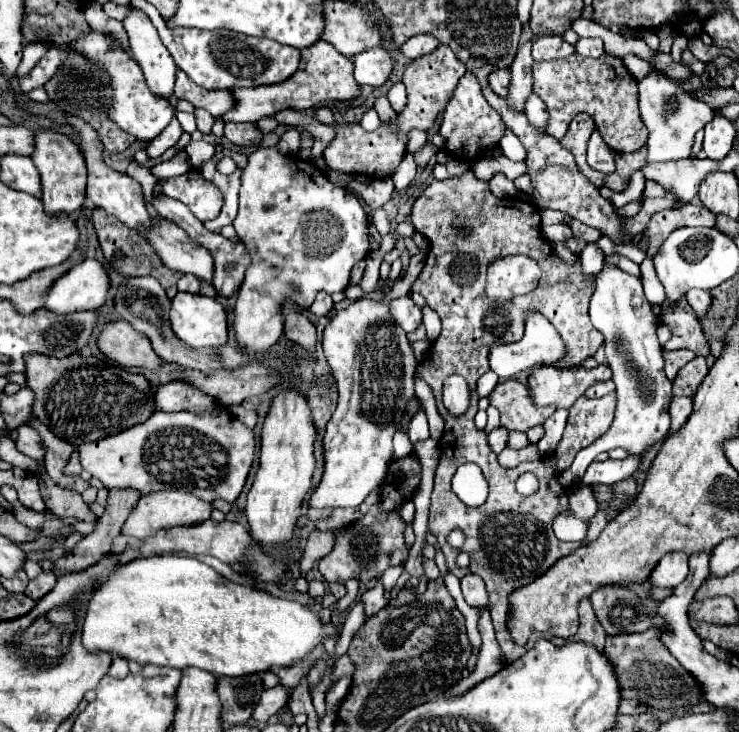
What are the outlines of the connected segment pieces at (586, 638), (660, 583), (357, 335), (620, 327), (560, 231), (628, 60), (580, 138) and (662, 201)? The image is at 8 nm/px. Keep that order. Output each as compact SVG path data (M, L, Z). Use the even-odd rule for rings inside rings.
M582 600L582 604L578 608L579 627L577 633L567 639L568 642L584 642L584 644L592 644L598 652L604 650L607 634L604 628L598 624L592 604L590 600Z
M670 554L664 556L650 574L650 584L656 588L674 588L678 586L688 572L688 556Z
M368 296L352 302L348 308L340 310L330 322L328 326L324 328L324 340L322 340L322 348L324 348L324 356L330 364L330 370L332 370L332 376L336 380L336 388L338 388L338 406L326 426L326 434L324 434L324 458L326 458L326 466L324 466L324 476L322 476L322 482L318 484L316 492L310 496L310 506L316 506L316 508L324 508L324 506L332 506L332 508L340 508L340 506L358 506L364 502L364 498L382 484L382 480L386 478L388 474L388 466L390 466L390 460L392 460L392 436L396 432L396 426L406 426L406 404L408 400L414 398L414 372L416 372L416 360L414 360L414 352L410 348L410 342L406 338L406 332L402 332L402 328L398 328L392 320L390 320L390 314L386 312L386 304L388 300L372 300Z
M604 262L594 280L590 320L592 326L604 334L604 354L616 384L618 406L610 430L594 440L588 448L622 446L630 454L644 454L670 430L668 408L672 402L672 382L664 374L662 346L656 338L658 318L654 316L652 306L642 292L640 278L626 274L610 262Z
M554 224L554 226L544 226L542 234L552 240L552 242L564 242L568 238L572 238L572 228L568 224Z
M630 54L630 56L624 56L624 66L628 68L628 72L630 72L636 80L642 80L642 78L648 76L648 72L652 70L648 62L644 62L642 58L632 56L632 54Z
M580 113L570 122L570 128L568 128L568 132L564 134L564 138L560 140L560 144L574 154L580 172L582 172L596 188L600 188L600 186L604 184L606 174L600 172L600 170L590 168L588 162L586 162L586 146L588 146L588 138L590 138L593 130L593 118L586 113Z
M666 196L666 198L644 198L642 210L650 210L650 216L652 216L654 212L660 212L660 210L670 208L674 204L676 204L676 200L672 196Z

